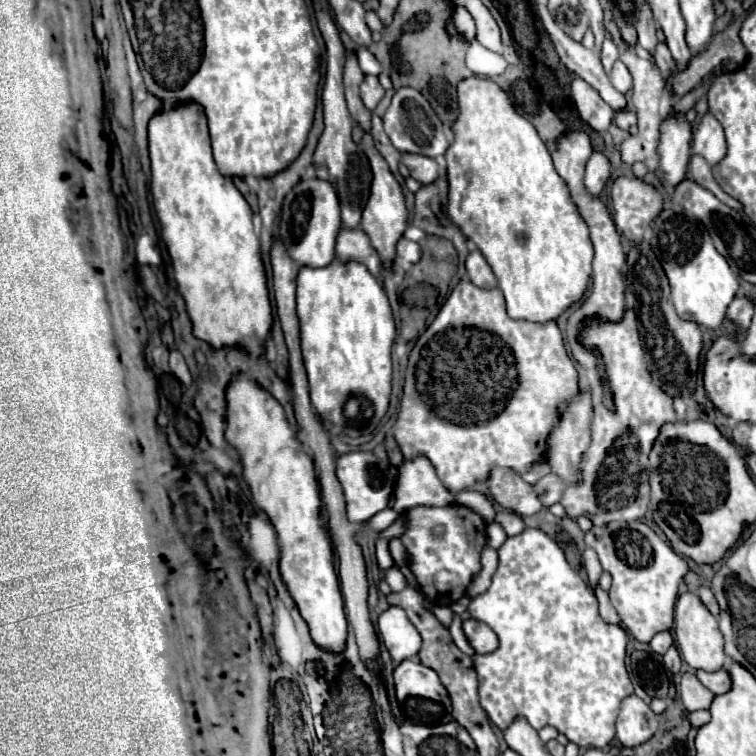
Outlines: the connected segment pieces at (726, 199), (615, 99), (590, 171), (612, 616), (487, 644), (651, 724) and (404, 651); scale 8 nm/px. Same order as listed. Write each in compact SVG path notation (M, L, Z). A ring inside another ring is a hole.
M694 154L694 156L690 158L690 174L692 174L692 180L694 180L696 184L700 184L700 186L704 186L706 190L710 190L720 202L724 202L726 206L730 206L730 208L734 208L734 210L742 210L742 204L740 204L738 200L734 200L732 196L728 196L728 194L716 184L716 180L712 178L710 164L708 164L702 156Z
M544 4L538 6L540 10L540 18L542 18L542 24L546 28L546 32L550 34L550 40L562 60L562 64L572 70L574 74L578 74L580 78L584 78L592 88L596 88L600 92L600 96L618 112L626 106L626 98L624 94L620 94L618 90L612 88L606 72L602 70L602 64L600 64L600 58L594 50L588 50L584 48L582 44L574 42L572 38L568 38L554 22L554 18L550 16L548 8Z
M594 150L588 164L586 164L586 178L584 178L588 192L598 196L608 178L610 178L610 162L604 156L604 152Z
M596 588L596 598L600 602L600 616L604 618L604 622L608 624L620 624L620 618L616 614L616 610L610 606L610 600L608 600L608 594L602 592L600 588Z
M464 620L464 634L478 654L492 654L498 648L498 636L486 624L478 620Z
M638 696L622 700L620 714L616 720L616 738L622 746L640 746L654 736L658 730L658 716Z
M390 606L378 616L378 632L394 664L416 656L420 650L422 638L418 638L418 630L414 630L414 624L406 618L406 612L398 606Z

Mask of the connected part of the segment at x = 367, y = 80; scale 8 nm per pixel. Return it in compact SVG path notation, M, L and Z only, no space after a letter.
M364 76L364 82L360 84L360 96L362 96L362 102L368 110L376 108L376 104L384 96L384 88L378 84L376 76Z

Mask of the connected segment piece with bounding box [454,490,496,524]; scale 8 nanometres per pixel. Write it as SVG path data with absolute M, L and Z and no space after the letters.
M462 490L462 492L454 494L454 496L456 496L456 502L458 502L460 506L466 506L466 508L474 510L476 514L480 514L480 516L484 518L486 524L490 524L490 522L494 520L496 510L494 510L490 498L486 498L484 494L480 494L480 492L472 492L472 490Z

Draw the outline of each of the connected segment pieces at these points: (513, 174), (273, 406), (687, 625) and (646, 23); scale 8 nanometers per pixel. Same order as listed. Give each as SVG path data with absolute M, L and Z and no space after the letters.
M464 78L456 88L458 118L452 126L454 142L446 152L448 162L448 214L492 266L498 288L504 292L506 310L514 320L556 320L586 292L592 276L592 242L584 218L570 198L562 176L554 170L550 152L536 128L514 108L510 96L492 80Z
M236 374L226 388L226 404L226 440L240 454L244 480L250 484L256 504L276 528L282 580L310 628L312 640L328 652L342 652L346 642L344 600L334 572L330 534L320 516L320 486L312 458L302 450L282 404L258 382Z
M684 592L674 610L674 642L682 656L682 660L694 668L694 670L706 670L706 672L718 672L726 664L724 654L724 638L718 630L718 620L698 602L698 596L692 592Z
M646 2L642 4L642 14L640 14L640 22L636 26L636 32L638 32L638 44L642 48L646 48L650 52L650 56L654 58L654 50L656 50L656 44L658 44L656 22L652 20L652 12L650 12Z

